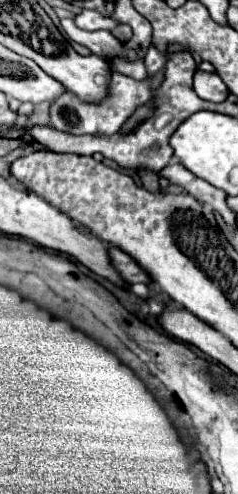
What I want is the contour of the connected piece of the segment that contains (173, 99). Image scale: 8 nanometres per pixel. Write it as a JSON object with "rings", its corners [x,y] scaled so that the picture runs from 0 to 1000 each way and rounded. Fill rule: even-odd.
{"rings":[[[714,109],[697,126],[697,158],[681,174],[639,190],[647,211],[647,235],[597,251],[580,251],[546,271],[513,275],[504,267],[479,275],[294,275],[277,267],[218,263],[202,255],[134,255],[126,271],[151,287],[193,296],[227,308],[303,308],[303,312],[361,312],[387,316],[395,308],[420,308],[437,320],[479,324],[513,340],[580,344],[613,340],[630,348],[672,348],[697,332],[714,332],[731,304],[714,296],[714,275],[739,267],[739,259],[815,227],[832,223],[891,223],[891,206],[849,202],[815,178],[807,178],[807,150],[824,142],[824,130],[807,126],[807,109]]]}

